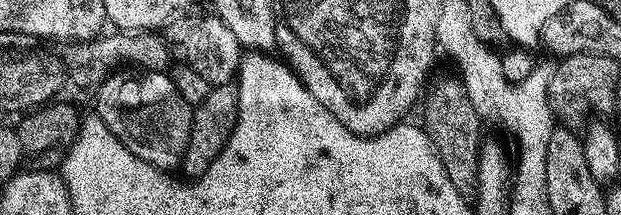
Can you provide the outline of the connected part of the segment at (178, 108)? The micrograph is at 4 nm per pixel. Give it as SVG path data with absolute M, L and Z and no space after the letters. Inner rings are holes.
M114 75L106 79L101 84L100 89L95 94L95 102L97 101L97 109L95 109L96 116L103 119L103 123L107 128L118 137L125 146L130 149L139 159L143 159L147 163L151 163L155 169L163 169L166 171L173 171L173 168L180 166L185 160L185 152L187 151L187 143L189 142L189 136L191 135L191 123L193 122L193 110L194 106L191 106L185 102L181 92L175 87L172 76L169 75L133 75L137 77L121 77L125 75Z

